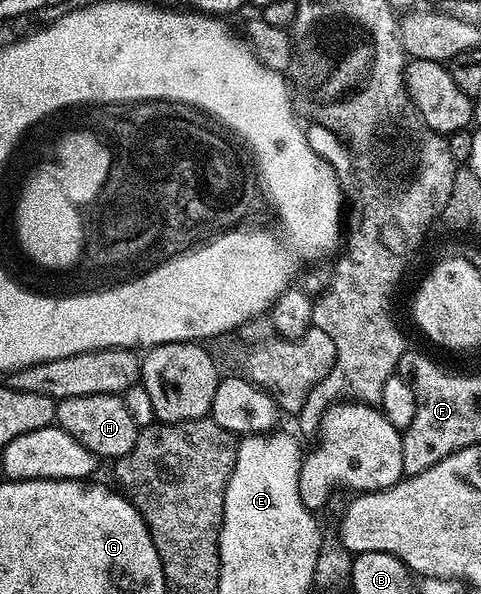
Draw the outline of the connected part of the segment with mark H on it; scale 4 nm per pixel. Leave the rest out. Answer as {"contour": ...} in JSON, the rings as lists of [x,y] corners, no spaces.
{"contour":[[[114,393],[59,398],[56,401],[55,424],[74,439],[78,439],[78,443],[82,443],[82,447],[86,447],[86,451],[90,451],[98,459],[115,459],[126,455],[126,451],[134,447],[140,434],[130,411],[126,411],[123,396]]]}

